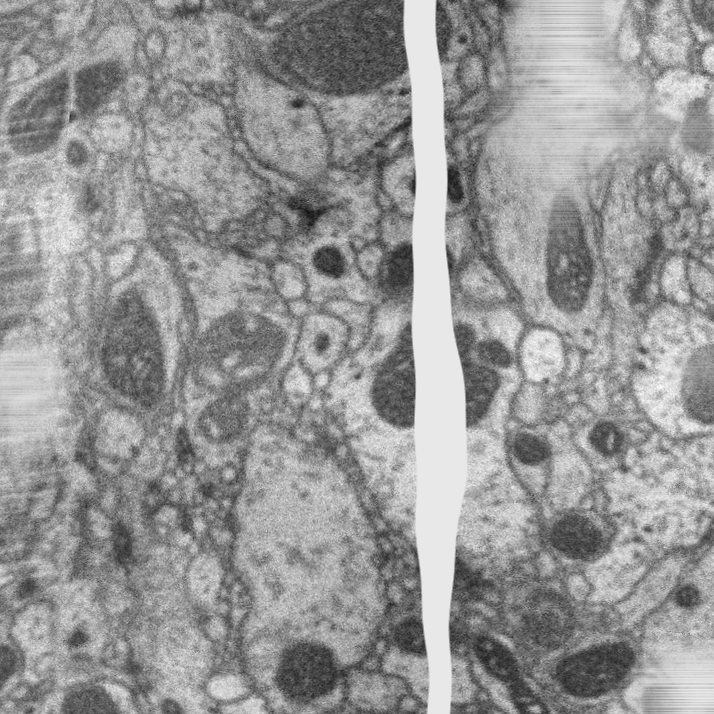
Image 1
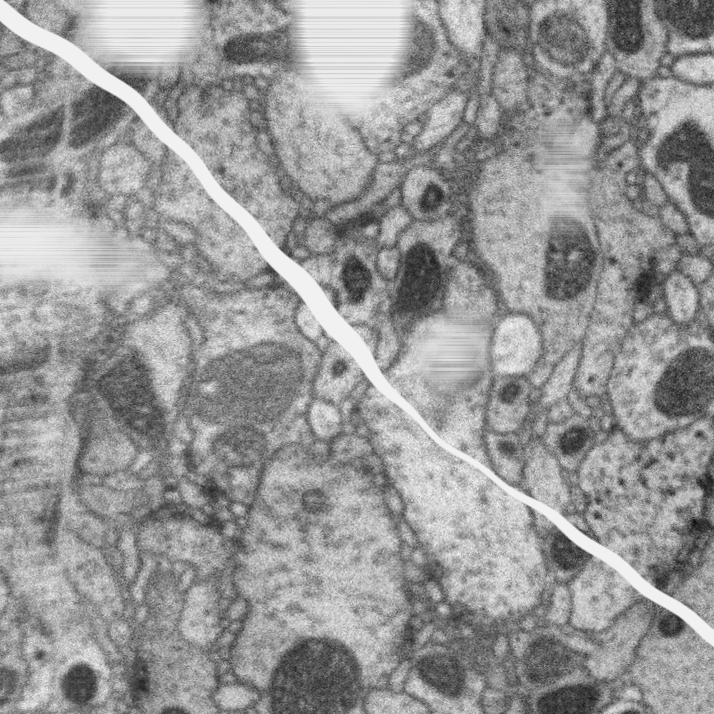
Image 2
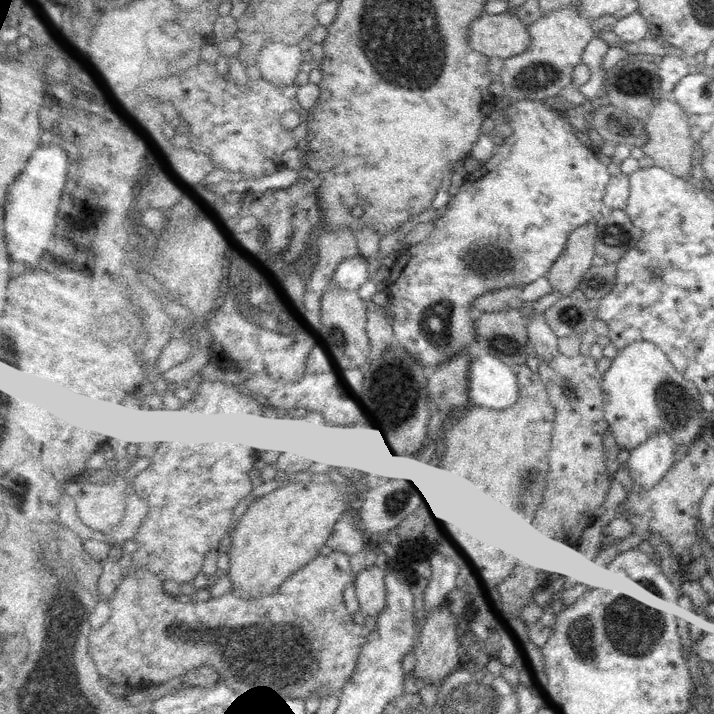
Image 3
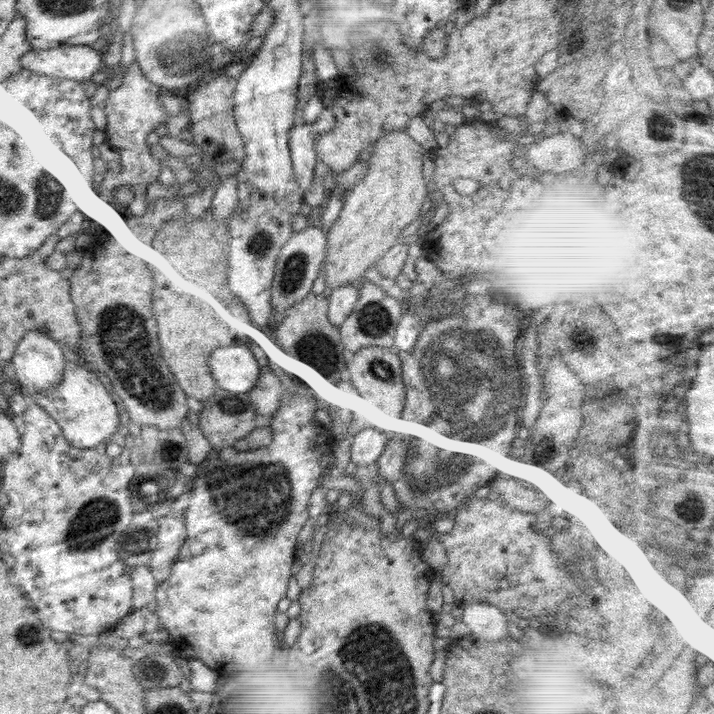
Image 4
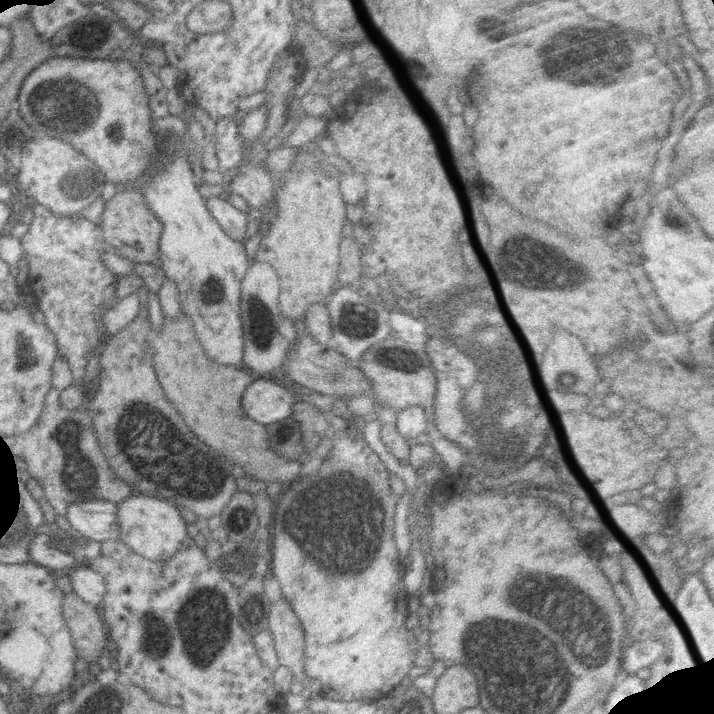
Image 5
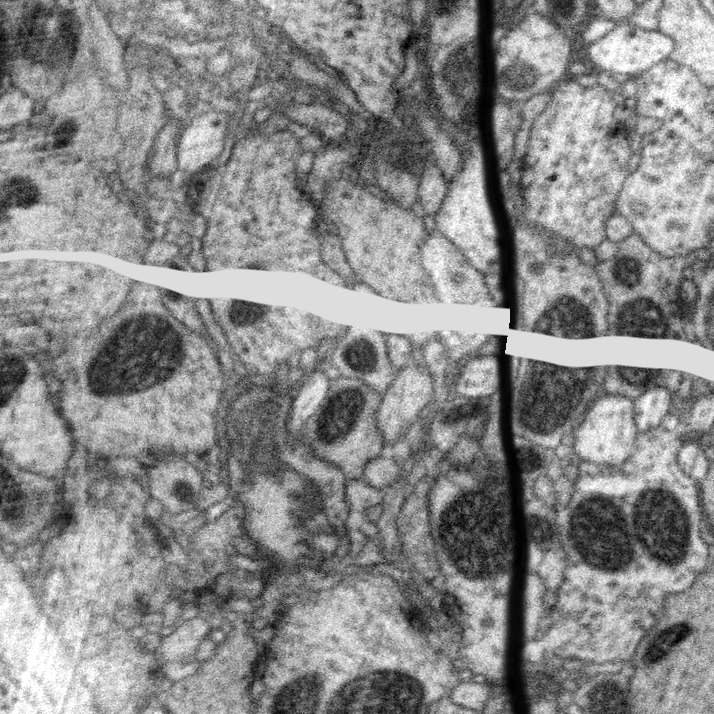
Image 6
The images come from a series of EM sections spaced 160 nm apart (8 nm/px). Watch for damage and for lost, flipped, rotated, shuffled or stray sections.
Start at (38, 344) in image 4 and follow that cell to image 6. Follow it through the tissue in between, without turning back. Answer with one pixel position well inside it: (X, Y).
(649, 409)

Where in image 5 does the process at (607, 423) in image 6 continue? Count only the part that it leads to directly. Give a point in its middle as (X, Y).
(152, 528)

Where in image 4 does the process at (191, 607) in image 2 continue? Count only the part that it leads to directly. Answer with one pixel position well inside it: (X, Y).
(486, 621)

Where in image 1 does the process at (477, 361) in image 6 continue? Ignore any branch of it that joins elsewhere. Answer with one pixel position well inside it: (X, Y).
(541, 356)

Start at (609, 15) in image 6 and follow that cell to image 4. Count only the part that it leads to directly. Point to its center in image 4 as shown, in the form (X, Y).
(68, 8)

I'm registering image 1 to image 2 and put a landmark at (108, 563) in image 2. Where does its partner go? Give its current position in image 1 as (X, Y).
(109, 555)

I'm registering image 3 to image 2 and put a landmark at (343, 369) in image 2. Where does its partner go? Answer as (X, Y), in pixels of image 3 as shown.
(342, 341)

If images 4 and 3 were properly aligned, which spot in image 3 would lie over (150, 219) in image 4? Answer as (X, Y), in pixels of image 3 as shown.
(508, 568)

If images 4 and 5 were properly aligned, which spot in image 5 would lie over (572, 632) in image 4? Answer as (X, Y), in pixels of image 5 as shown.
(692, 480)

